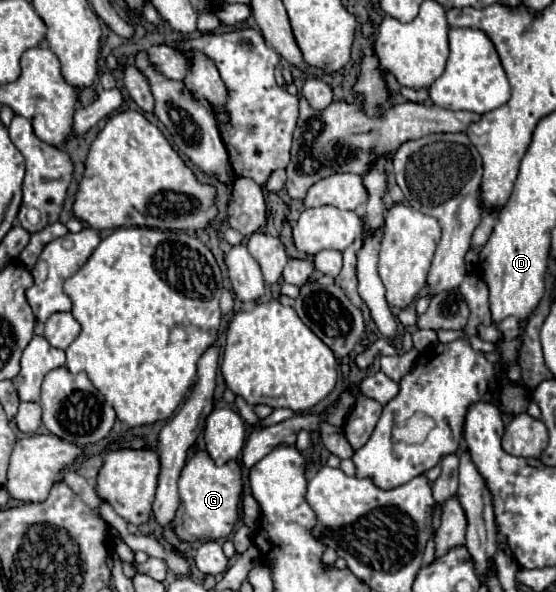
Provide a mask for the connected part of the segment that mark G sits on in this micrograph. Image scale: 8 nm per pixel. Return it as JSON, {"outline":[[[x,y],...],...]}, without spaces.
{"outline":[[[198,451],[186,461],[180,473],[178,493],[180,493],[180,507],[172,521],[176,537],[188,543],[222,539],[232,533],[234,523],[238,519],[240,495],[242,495],[240,465],[236,461],[228,461],[226,465],[218,467],[214,465],[214,461],[206,451]]]}

